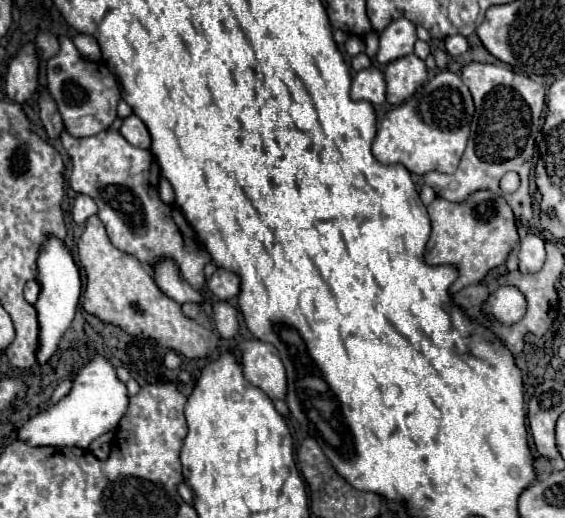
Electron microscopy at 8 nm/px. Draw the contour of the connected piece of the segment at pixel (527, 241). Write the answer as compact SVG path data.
M526 235L520 241L518 247L518 267L522 273L536 273L542 269L546 259L546 251L544 251L544 239L538 235Z

